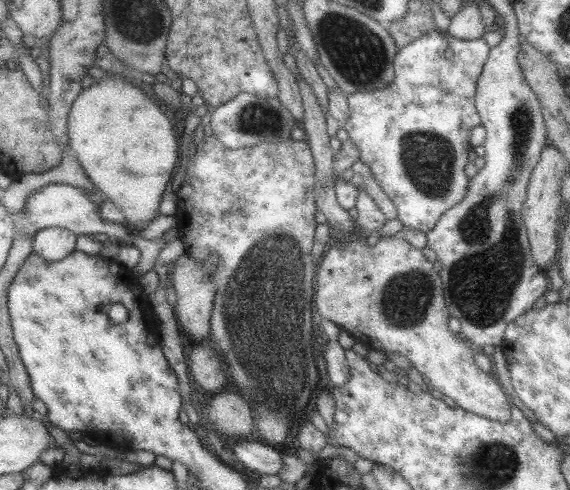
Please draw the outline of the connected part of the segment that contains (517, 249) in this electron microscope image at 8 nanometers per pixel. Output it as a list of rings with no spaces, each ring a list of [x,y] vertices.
[[[507,24],[507,36],[489,50],[489,57],[476,80],[474,96],[474,107],[479,115],[480,125],[486,132],[482,144],[485,152],[484,166],[468,179],[461,200],[448,208],[432,229],[426,232],[426,247],[435,253],[441,265],[438,276],[449,316],[457,318],[460,326],[458,335],[476,350],[485,344],[502,346],[503,330],[507,324],[530,310],[533,303],[550,288],[545,272],[533,264],[521,216],[530,174],[548,142],[539,101],[524,79],[517,61],[519,43],[519,34],[515,33],[511,24]]]

